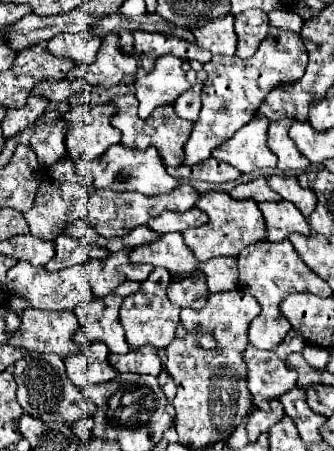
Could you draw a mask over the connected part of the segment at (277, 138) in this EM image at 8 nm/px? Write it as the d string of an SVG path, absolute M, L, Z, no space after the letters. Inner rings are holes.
M278 120L268 126L266 146L278 156L280 170L306 170L310 162L298 152L296 144L288 138L288 128L294 120Z

